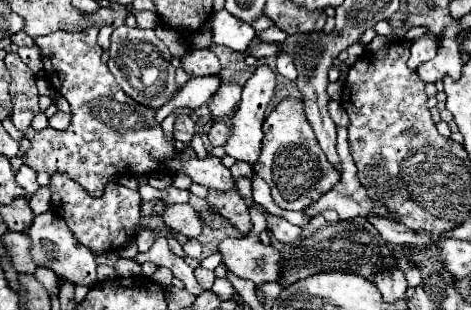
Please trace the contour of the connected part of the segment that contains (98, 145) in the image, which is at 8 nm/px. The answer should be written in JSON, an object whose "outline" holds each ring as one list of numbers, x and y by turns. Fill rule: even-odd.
{"outline":[[87,27,77,33,55,31,35,39,41,49,45,77,71,105,71,123,64,131,50,126,35,131,31,149,23,155,23,161,35,171,67,171,91,195,101,195,101,185,107,185,113,175,153,175,155,171,163,175,187,173,193,183,209,189,231,189,231,171,217,157,199,159,177,151,175,139,167,139,161,123,155,121,157,111,139,105,117,85,107,63,103,63,103,49,97,43,97,35,99,27]]}

